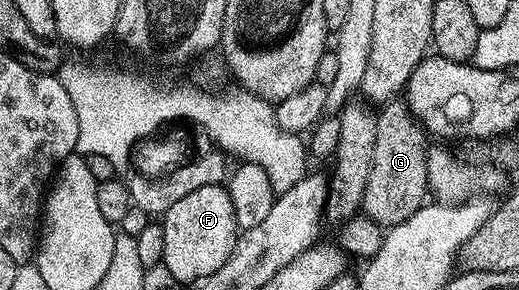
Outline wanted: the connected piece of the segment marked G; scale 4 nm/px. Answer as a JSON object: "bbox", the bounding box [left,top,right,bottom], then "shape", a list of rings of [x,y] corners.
{"bbox":[362,101,430,229],"shape":[[[393,101],[383,104],[379,108],[376,120],[374,157],[372,158],[372,168],[366,181],[366,193],[362,204],[363,214],[369,215],[380,227],[387,229],[394,225],[402,225],[402,221],[406,221],[408,217],[414,217],[414,213],[418,213],[418,209],[425,206],[426,200],[430,195],[428,189],[429,146],[430,139],[426,134],[425,127],[412,114],[407,102]]]}

